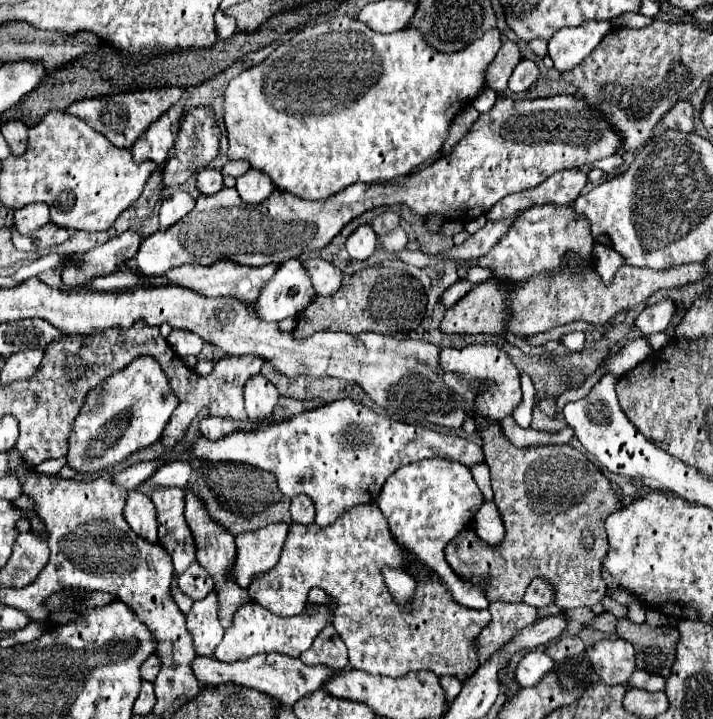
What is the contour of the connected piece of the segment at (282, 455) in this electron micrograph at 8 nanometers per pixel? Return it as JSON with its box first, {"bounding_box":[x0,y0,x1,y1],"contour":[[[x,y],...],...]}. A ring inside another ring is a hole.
{"bounding_box":[188,398,484,526],"contour":[[[350,398],[328,402],[320,408],[304,410],[304,412],[290,416],[282,422],[276,422],[268,428],[256,428],[250,432],[238,430],[238,432],[226,434],[220,440],[198,438],[188,448],[188,454],[202,460],[202,462],[204,460],[208,460],[208,462],[242,462],[242,464],[252,464],[256,468],[274,472],[274,476],[278,480],[278,488],[284,496],[292,498],[298,494],[306,494],[314,500],[314,506],[316,506],[316,520],[314,522],[318,526],[330,524],[338,514],[342,514],[350,506],[356,506],[362,502],[374,502],[378,498],[386,478],[406,464],[420,462],[426,458],[446,458],[446,460],[454,460],[454,462],[460,462],[466,466],[474,466],[474,464],[484,462],[482,448],[466,438],[460,438],[456,434],[436,432],[436,430],[430,430],[422,424],[404,424],[404,422],[392,420],[388,416],[374,414],[372,410],[364,408],[358,402],[352,402]]]}

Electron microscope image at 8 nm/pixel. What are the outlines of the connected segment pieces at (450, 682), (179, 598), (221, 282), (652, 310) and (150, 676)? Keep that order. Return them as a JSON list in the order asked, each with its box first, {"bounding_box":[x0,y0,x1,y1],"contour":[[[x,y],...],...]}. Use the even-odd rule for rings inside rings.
[{"bounding_box":[440,676,464,702],"contour":[[[442,676],[442,678],[440,678],[440,684],[442,684],[444,692],[446,692],[446,700],[452,702],[452,700],[460,694],[464,682],[462,682],[458,676]]]},{"bounding_box":[171,579,194,615],"contour":[[[175,579],[171,582],[171,593],[180,610],[186,615],[190,611],[194,601],[178,590]]]},{"bounding_box":[150,260,278,302],"contour":[[[222,260],[222,262],[216,262],[212,266],[200,266],[200,264],[184,264],[184,266],[178,266],[170,272],[166,272],[164,276],[158,276],[158,278],[150,278],[152,284],[156,286],[166,286],[166,284],[178,284],[178,286],[186,286],[186,288],[192,288],[204,296],[236,296],[238,300],[242,302],[254,302],[260,292],[262,292],[262,286],[278,272],[278,264],[266,264],[266,266],[244,266],[244,264],[236,264],[236,262],[230,262],[230,260]]]},{"bounding_box":[636,300,674,336],"contour":[[[662,300],[654,306],[648,306],[640,312],[640,316],[636,318],[636,328],[644,334],[644,336],[650,336],[650,334],[656,334],[656,332],[662,332],[668,328],[668,322],[672,318],[672,312],[674,312],[674,304],[672,300]]]},{"bounding_box":[140,654,162,680],"contour":[[[152,654],[152,656],[142,664],[142,670],[140,670],[142,680],[154,680],[156,674],[160,672],[160,668],[162,668],[162,662],[160,662],[158,654]]]}]

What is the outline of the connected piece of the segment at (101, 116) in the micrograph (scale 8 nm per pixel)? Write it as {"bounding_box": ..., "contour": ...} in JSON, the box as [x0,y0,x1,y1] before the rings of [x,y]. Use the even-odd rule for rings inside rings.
{"bounding_box":[66,86,182,148],"contour":[[[168,86],[168,88],[154,88],[154,90],[142,90],[142,92],[124,92],[124,94],[112,94],[112,96],[100,96],[100,98],[86,98],[80,102],[74,102],[66,108],[68,114],[84,120],[88,126],[104,134],[114,146],[118,148],[130,148],[138,136],[146,132],[146,128],[160,118],[172,104],[178,102],[182,96],[180,86]]]}

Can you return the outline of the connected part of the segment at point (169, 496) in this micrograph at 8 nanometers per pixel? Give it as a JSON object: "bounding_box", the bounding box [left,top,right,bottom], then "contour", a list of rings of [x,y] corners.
{"bounding_box":[150,486,196,574],"contour":[[[156,486],[150,500],[158,512],[160,546],[172,556],[174,572],[182,574],[196,560],[196,542],[184,520],[184,490],[178,486]]]}

